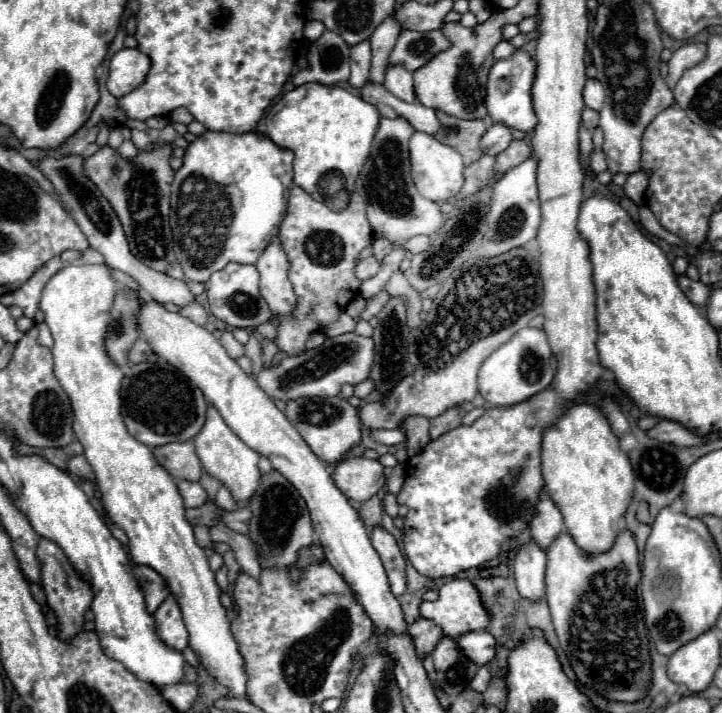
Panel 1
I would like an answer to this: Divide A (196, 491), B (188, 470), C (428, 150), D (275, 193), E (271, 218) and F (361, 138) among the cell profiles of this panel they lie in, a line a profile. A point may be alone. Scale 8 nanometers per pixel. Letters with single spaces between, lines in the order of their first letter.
A
B
C
D E
F

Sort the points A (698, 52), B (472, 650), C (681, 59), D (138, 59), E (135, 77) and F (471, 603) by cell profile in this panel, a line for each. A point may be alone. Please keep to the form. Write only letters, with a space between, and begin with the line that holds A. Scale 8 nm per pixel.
A C
B
D E
F

